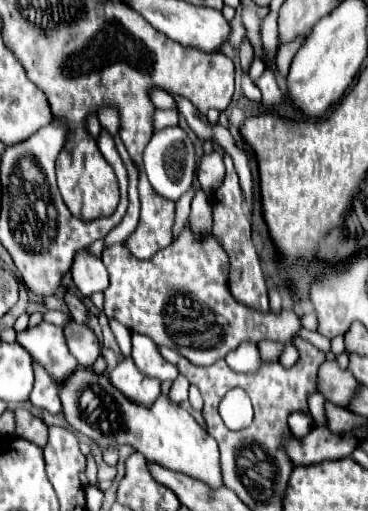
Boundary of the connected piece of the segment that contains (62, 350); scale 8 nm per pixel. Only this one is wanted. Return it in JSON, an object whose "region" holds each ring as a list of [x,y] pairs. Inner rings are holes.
{"region":[[[41,322],[17,334],[17,342],[31,352],[31,356],[47,370],[47,374],[61,384],[77,368],[77,360],[67,350],[61,326]]]}

